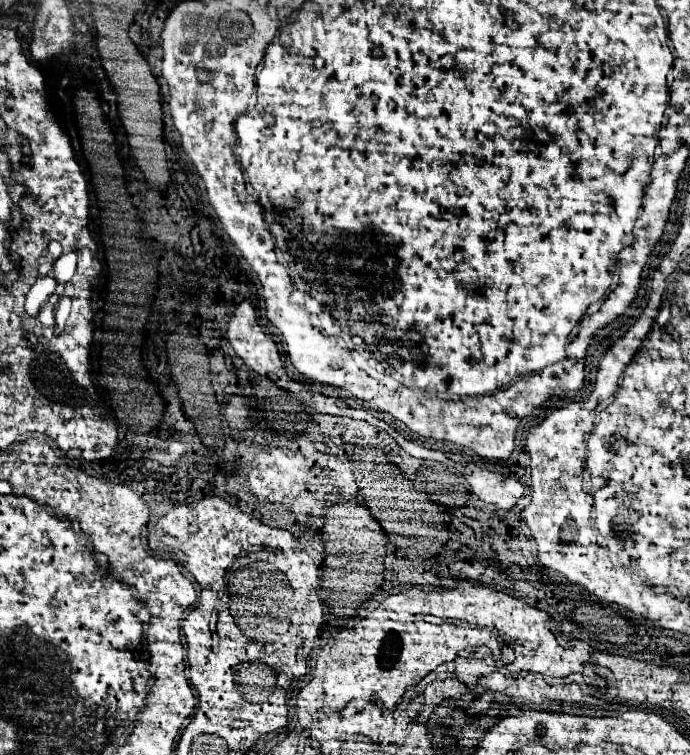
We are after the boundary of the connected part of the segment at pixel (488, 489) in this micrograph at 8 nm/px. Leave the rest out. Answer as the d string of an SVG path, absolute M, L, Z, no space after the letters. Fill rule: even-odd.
M477 466L477 484L471 490L483 502L495 504L501 510L511 510L515 502L523 496L523 486L515 478L495 474L481 466Z

